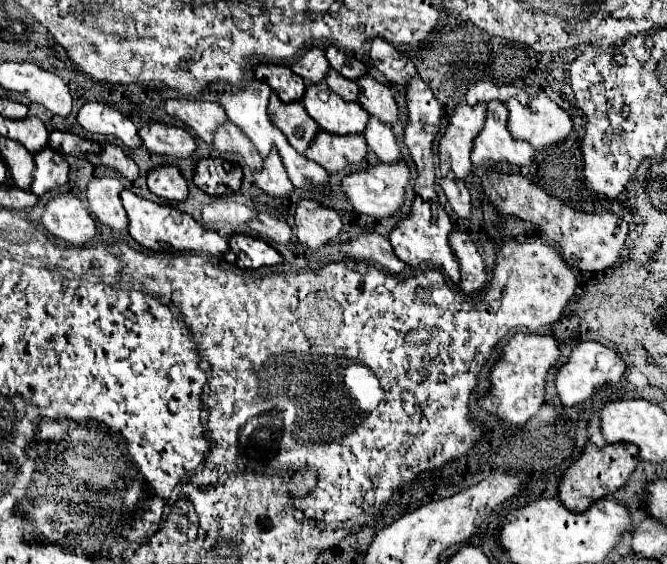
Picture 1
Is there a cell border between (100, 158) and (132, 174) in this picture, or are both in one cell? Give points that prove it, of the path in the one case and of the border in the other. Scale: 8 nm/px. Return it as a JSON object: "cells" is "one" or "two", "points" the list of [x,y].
{"cells":"one","points":[[116,164]]}

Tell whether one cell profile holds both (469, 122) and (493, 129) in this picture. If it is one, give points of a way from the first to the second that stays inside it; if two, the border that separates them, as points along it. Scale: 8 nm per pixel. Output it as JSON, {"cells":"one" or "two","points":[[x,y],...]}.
{"cells":"two","points":[[475,170],[470,153],[472,143],[484,124],[487,104]]}

